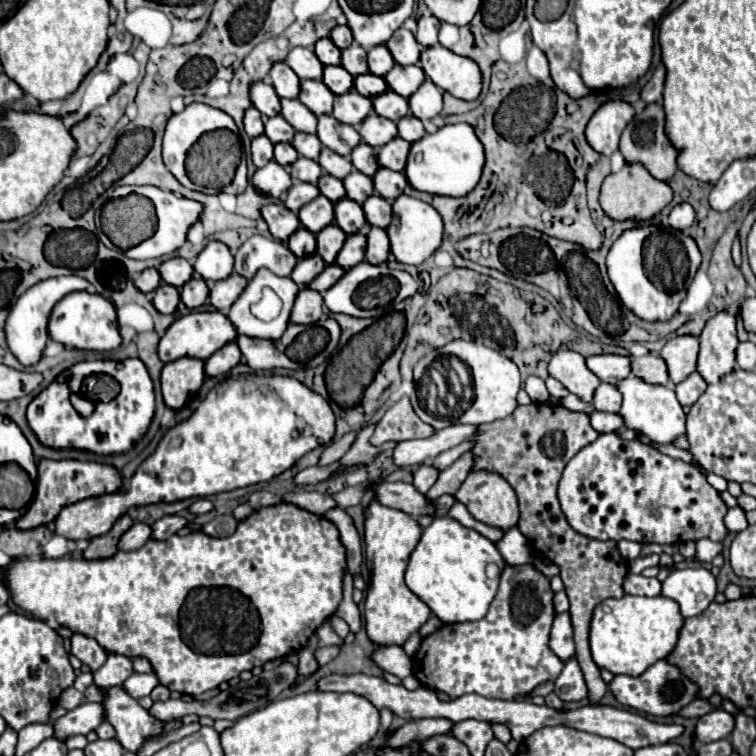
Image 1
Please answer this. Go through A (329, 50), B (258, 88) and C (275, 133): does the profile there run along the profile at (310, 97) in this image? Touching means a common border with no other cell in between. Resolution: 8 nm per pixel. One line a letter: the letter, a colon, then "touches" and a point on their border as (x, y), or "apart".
A: apart
B: apart
C: apart

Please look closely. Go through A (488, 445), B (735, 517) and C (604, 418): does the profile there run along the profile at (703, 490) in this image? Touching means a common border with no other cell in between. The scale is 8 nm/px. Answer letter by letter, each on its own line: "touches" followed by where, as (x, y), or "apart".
A: touches (560, 503)
B: touches (724, 520)
C: touches (608, 432)

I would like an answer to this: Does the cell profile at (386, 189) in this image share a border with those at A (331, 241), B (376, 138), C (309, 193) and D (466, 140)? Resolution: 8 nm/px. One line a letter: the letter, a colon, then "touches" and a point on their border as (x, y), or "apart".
A: apart
B: apart
C: apart
D: touches (406, 179)

